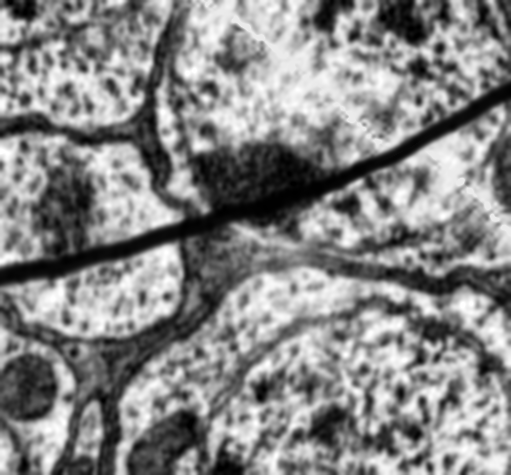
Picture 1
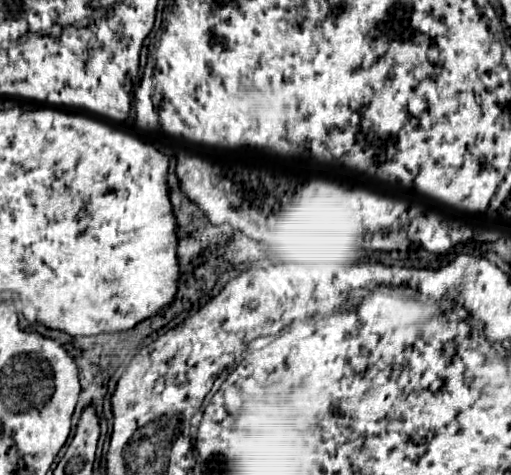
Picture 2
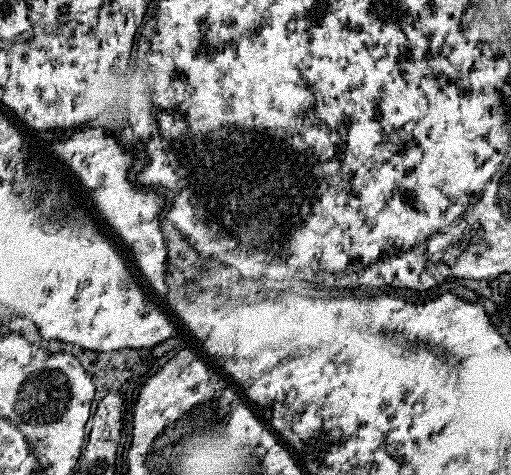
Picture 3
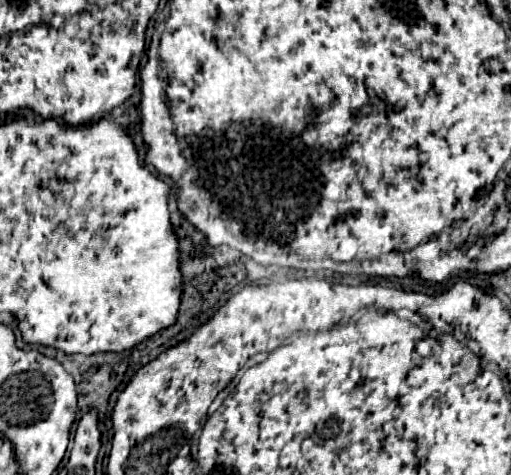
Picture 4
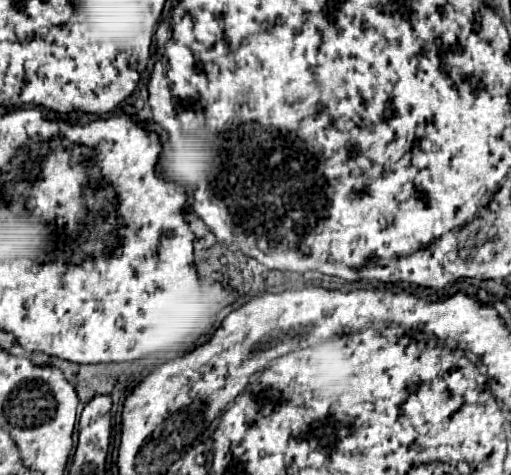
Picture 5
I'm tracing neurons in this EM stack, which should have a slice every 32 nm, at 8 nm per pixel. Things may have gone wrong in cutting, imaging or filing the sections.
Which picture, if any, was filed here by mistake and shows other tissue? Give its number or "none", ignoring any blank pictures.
none

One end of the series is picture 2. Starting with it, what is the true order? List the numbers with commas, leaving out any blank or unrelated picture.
2, 4, 1, 3, 5

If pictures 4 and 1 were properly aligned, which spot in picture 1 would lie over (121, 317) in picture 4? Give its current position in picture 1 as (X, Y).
(119, 300)

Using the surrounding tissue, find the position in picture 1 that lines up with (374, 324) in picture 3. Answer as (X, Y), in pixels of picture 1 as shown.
(393, 305)

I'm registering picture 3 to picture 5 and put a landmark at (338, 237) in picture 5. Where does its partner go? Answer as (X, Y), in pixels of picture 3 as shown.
(324, 242)

